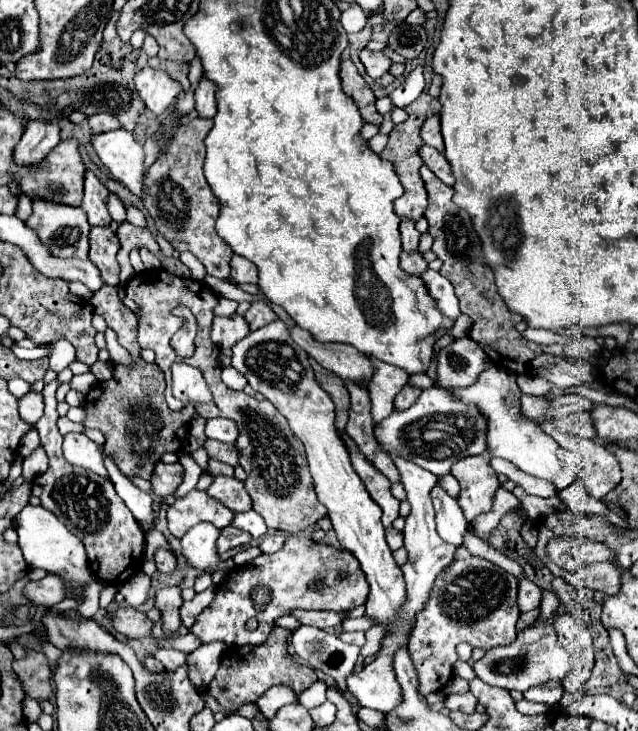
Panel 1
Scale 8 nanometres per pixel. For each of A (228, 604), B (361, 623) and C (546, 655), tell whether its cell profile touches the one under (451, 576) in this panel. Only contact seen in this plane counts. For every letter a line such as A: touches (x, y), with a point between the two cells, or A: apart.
A: apart
B: apart
C: touches (502, 644)

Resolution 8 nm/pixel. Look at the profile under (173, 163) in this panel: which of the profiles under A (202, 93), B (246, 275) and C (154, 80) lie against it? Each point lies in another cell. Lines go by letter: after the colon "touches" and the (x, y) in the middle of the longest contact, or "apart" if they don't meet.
A: touches (205, 117)
B: touches (229, 265)
C: apart

